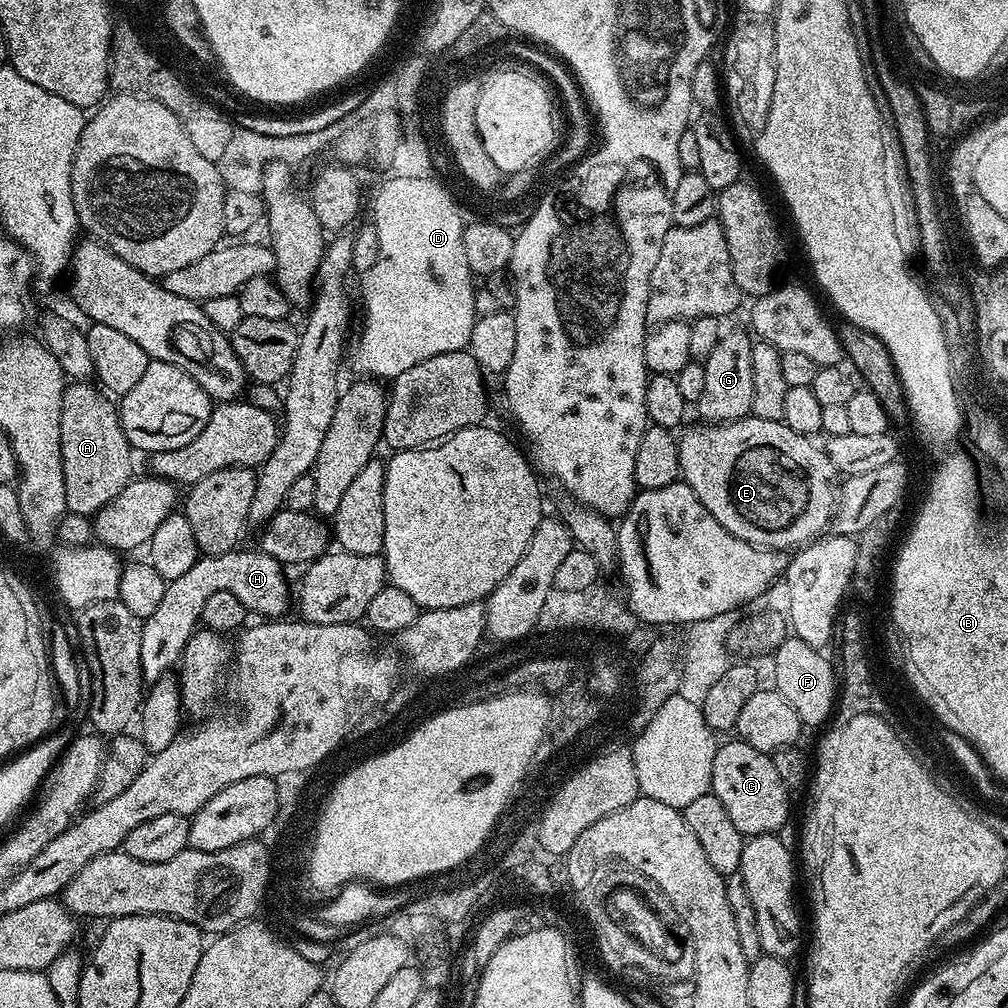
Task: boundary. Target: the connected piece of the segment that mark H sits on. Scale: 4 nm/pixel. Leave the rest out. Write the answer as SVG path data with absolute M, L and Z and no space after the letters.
M254 550L254 552L240 551L223 552L217 556L201 555L190 566L190 570L186 571L186 574L167 581L162 602L155 608L154 614L150 614L149 617L142 620L142 674L145 681L156 681L179 665L180 658L184 655L184 647L188 645L188 640L192 633L197 631L200 624L202 606L206 602L206 598L210 598L210 594L233 592L238 598L238 602L242 602L242 606L247 608L249 613L256 615L257 612L260 615L257 617L260 618L280 618L287 613L284 611L287 610L288 603L291 600L293 603L294 596L293 593L292 596L288 593L288 580L284 577L284 572L286 572L285 565L261 550Z

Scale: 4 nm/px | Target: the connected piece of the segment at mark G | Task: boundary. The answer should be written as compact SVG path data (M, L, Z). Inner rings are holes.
M725 331L718 346L714 346L710 358L702 362L706 370L706 383L702 389L702 398L694 401L695 411L696 408L700 411L701 421L710 424L728 424L751 413L754 402L754 365L750 354L754 340L747 331L745 332Z

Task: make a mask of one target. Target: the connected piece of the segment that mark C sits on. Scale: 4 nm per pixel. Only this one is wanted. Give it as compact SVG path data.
M732 738L729 744L721 743L714 754L712 786L710 791L726 806L734 826L744 837L767 836L779 833L788 820L790 789L778 778L771 755L754 750L745 740Z

